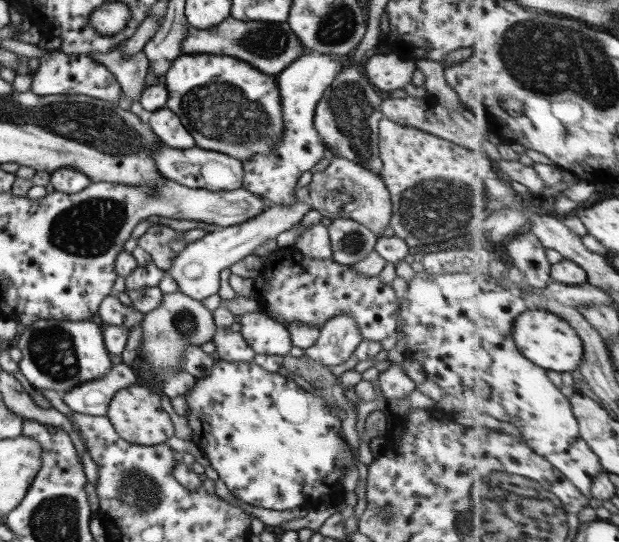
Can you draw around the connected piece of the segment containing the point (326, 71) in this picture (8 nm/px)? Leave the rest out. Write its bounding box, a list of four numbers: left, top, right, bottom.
[242,52,342,204]

